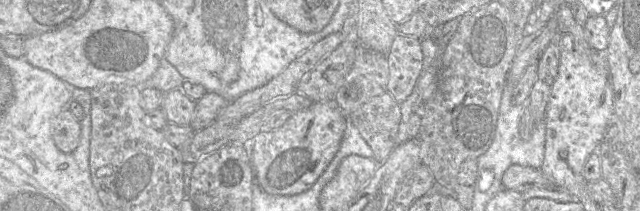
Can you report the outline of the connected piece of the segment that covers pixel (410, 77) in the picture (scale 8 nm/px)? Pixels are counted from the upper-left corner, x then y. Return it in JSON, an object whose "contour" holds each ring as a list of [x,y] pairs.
{"contour":[[[398,33],[387,54],[389,79],[387,92],[401,104],[416,87],[423,72],[420,39]]]}

